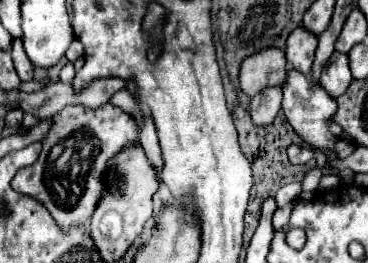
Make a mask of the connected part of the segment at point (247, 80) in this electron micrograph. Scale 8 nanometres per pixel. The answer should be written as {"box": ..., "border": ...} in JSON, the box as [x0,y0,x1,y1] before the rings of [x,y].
{"box":[241,48,287,98],"border":[[[265,48],[241,64],[241,90],[253,98],[267,86],[283,86],[287,78],[287,60],[283,50]]]}

